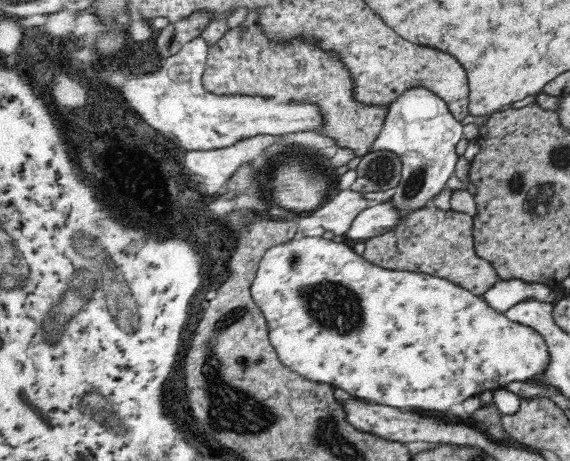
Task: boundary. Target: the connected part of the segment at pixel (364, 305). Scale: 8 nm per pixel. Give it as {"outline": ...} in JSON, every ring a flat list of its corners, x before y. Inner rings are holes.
{"outline":[[306,237,288,245,270,249,259,268,259,275,251,289,253,302,265,315,269,325,270,341,275,347,280,361,296,375,310,380,311,383,329,385,350,393,354,399,366,403,385,405,402,411,447,411,452,415,452,407,461,405,469,397,476,397,484,391,498,391,513,384,524,383,548,372,552,365,552,354,546,340,532,328,510,321,490,309,490,306,466,289,448,281,422,274,410,274,406,271,384,271,370,265,364,255,359,255,344,243,333,242,322,237]]}

